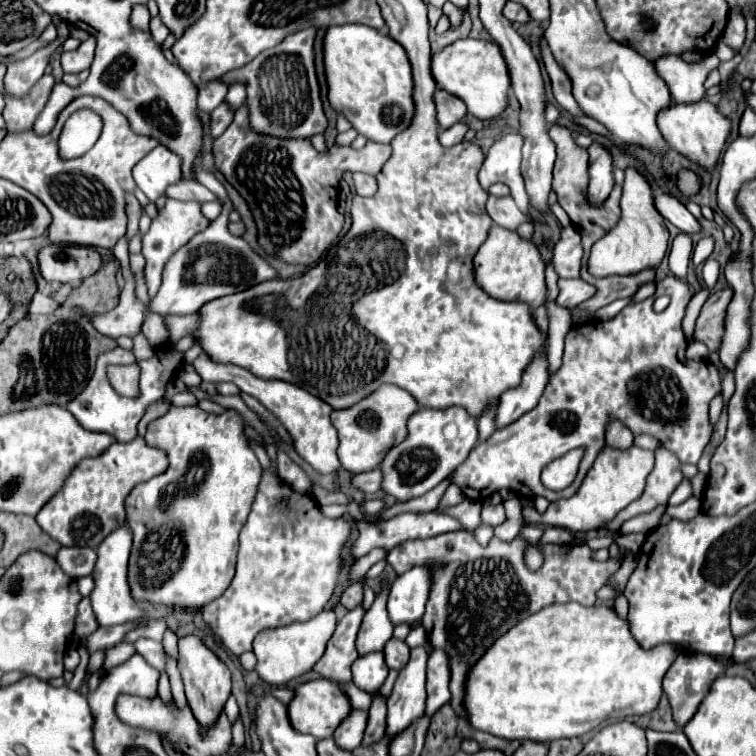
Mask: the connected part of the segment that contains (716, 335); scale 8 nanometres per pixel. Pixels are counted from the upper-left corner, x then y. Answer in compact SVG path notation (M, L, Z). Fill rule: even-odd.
M730 287L712 293L702 307L700 317L696 319L694 337L696 337L696 341L702 341L710 351L718 351L722 345L724 317L726 317L726 307L728 307L730 299L732 299Z

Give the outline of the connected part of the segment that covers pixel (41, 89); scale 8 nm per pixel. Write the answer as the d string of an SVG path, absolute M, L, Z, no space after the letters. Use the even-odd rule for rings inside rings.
M44 75L34 87L32 93L24 99L8 99L6 109L4 109L4 121L10 133L20 133L20 131L30 131L34 127L34 121L42 113L44 105L48 103L50 91L54 87L54 77Z

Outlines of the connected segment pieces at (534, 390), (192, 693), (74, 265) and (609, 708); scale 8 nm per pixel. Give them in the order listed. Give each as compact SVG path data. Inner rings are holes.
M546 355L536 357L532 365L526 369L522 383L516 389L508 389L504 395L500 395L500 405L496 411L496 429L504 429L506 425L510 425L512 421L536 407L536 401L540 399L548 383L546 367Z
M198 637L180 639L178 649L180 649L178 669L182 673L188 705L192 709L196 721L200 723L202 733L206 733L208 729L212 729L218 723L220 713L224 711L224 705L230 697L230 671Z
M46 245L40 251L38 261L46 281L66 285L76 285L86 277L92 277L102 265L100 253L94 247L84 245Z
M564 603L564 605L550 605L544 607L542 611L526 617L524 621L520 621L516 627L512 627L504 637L500 637L492 649L488 649L488 653L484 653L482 661L476 663L476 669L472 669L472 677L468 677L468 693L466 693L466 711L468 711L468 719L470 725L492 733L496 737L504 737L504 739L518 739L518 741L538 741L538 743L550 743L550 741L558 741L558 739L568 739L568 737L580 737L592 729L596 729L600 723L608 721L608 719L624 719L630 715L648 715L650 711L654 711L660 703L660 697L664 695L662 689L662 679L668 671L668 667L674 663L674 659L678 657L678 647L672 643L662 643L660 647L652 647L652 649L642 649L636 639L630 633L630 623L628 619L620 619L618 613L610 607L610 605L580 605L580 603Z

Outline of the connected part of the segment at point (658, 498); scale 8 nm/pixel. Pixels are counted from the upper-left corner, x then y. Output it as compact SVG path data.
M660 447L656 451L656 467L646 479L646 489L644 489L642 497L636 499L634 503L630 503L626 509L622 509L612 521L608 521L606 529L612 533L618 533L624 521L650 513L660 505L668 505L668 497L672 495L672 491L676 489L676 485L682 479L684 477L680 471L680 461L670 451Z

